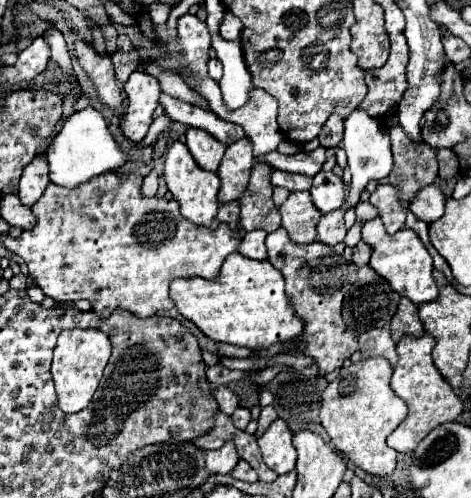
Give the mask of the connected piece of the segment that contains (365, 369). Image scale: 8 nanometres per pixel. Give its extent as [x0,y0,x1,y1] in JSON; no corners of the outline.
[320,358,408,476]

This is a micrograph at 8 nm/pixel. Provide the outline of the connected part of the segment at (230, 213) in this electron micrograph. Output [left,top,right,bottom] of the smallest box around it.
[218,202,238,228]

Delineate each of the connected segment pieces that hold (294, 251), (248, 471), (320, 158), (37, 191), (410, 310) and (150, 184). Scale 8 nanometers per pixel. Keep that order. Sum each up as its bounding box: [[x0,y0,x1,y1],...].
[[266,228,358,374],[230,460,258,482],[256,146,326,176],[18,154,50,206],[390,298,424,342],[142,170,158,198]]

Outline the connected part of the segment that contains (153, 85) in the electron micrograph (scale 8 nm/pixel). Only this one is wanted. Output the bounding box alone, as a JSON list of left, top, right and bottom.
[122,70,162,142]

